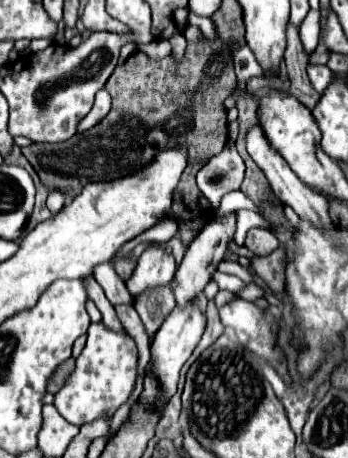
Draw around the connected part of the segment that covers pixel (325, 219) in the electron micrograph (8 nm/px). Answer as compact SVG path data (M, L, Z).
M256 123L254 127L250 127L248 133L246 133L246 151L248 151L248 155L254 159L254 163L264 171L264 175L266 175L266 179L268 179L268 183L270 183L274 195L276 195L282 203L290 205L302 219L310 219L314 225L320 225L320 223L322 223L322 225L330 227L328 201L326 201L326 197L314 193L310 187L306 187L306 185L296 177L296 173L288 167L288 163L282 159L282 155L270 145L270 141L266 139L266 135L264 135L264 131L262 131L262 127L260 127L258 123Z

